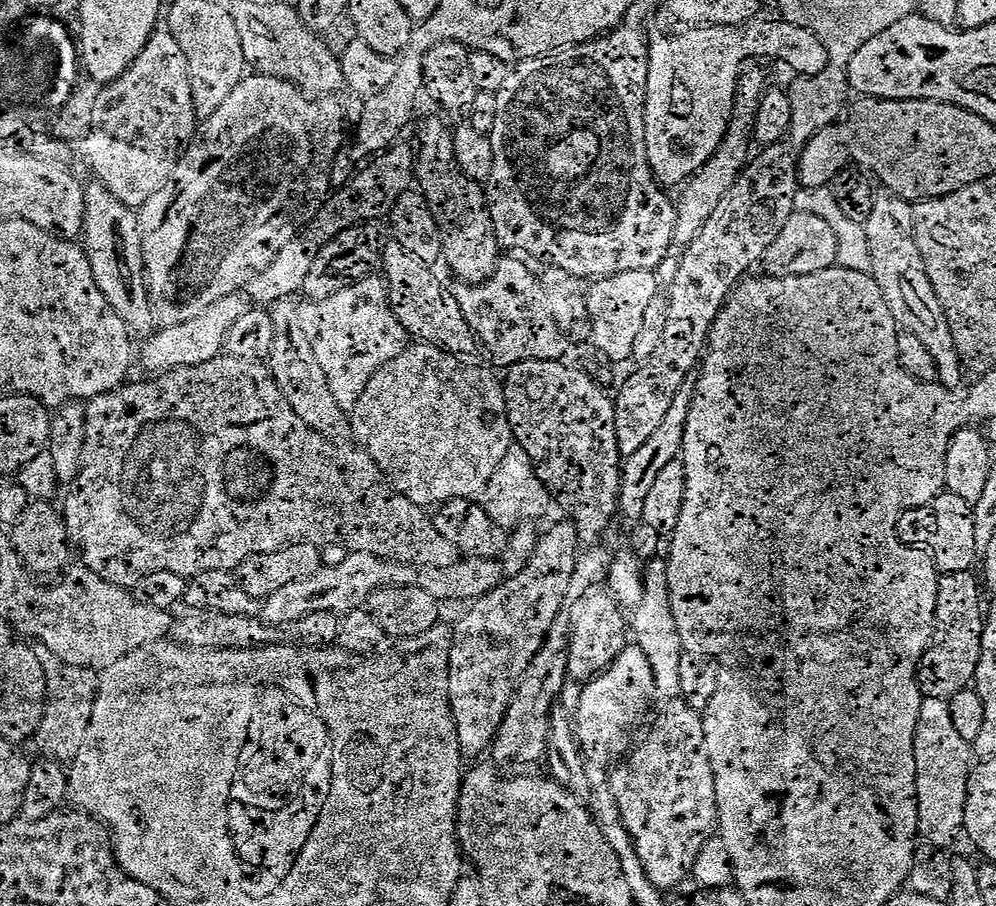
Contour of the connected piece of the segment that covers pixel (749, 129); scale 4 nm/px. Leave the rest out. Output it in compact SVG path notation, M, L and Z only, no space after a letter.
M745 70L740 73L740 81L736 87L736 104L732 108L732 118L728 121L728 133L718 150L704 163L703 167L681 189L681 196L676 200L676 216L673 245L678 248L687 247L701 232L702 226L710 218L722 198L729 192L730 187L740 176L747 164L753 143L753 124L756 111L759 110L760 100L766 95L764 76L760 72Z

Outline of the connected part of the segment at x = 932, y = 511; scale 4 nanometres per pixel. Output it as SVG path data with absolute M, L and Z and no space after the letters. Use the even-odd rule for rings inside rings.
M945 490L925 508L907 512L900 519L898 531L901 537L904 538L916 536L915 543L920 546L926 546L941 573L971 572L978 564L976 524L978 524L978 518L972 512L972 505L967 504L962 498L958 498L953 492Z

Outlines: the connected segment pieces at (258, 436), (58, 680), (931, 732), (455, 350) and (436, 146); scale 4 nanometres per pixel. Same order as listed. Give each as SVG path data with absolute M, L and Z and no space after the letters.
M221 354L216 360L210 362L202 362L202 366L190 366L189 368L179 368L173 372L166 372L157 375L155 378L144 378L141 384L132 384L133 382L125 383L123 386L116 389L114 392L107 392L101 396L96 396L92 400L87 401L84 413L86 414L86 438L88 442L88 452L84 452L84 476L80 476L80 485L70 488L69 496L64 500L62 505L62 515L64 517L65 529L68 532L69 541L73 545L80 547L80 552L84 555L82 560L83 567L88 568L94 574L98 574L98 578L102 578L106 582L116 585L118 588L125 590L135 589L136 584L143 576L152 575L156 571L170 571L172 574L180 575L185 578L191 578L198 574L206 574L207 572L232 572L242 562L246 562L246 558L250 558L254 554L266 554L273 552L279 548L284 548L288 544L315 544L321 550L327 548L344 548L345 553L361 552L362 554L374 554L374 558L382 558L383 560L392 560L395 564L410 564L417 569L423 568L445 568L451 570L461 563L462 554L454 546L454 542L446 542L446 538L442 538L442 534L438 534L438 530L434 530L429 513L425 509L419 508L414 502L410 502L404 496L399 496L398 493L392 491L387 480L380 475L378 466L368 457L367 452L363 450L355 450L345 458L344 464L339 464L332 456L327 456L320 449L321 441L318 439L315 432L308 429L301 420L294 414L294 410L290 410L290 406L285 402L283 394L276 388L276 382L272 379L267 367L259 368L260 364L249 362L246 360L236 360L234 357Z
M35 643L32 649L46 677L43 718L36 731L34 744L37 744L43 757L61 764L70 764L82 750L99 679L91 668L70 666L69 663L61 662L46 646Z
M924 698L914 738L914 762L920 836L925 845L951 849L951 844L964 832L968 774L974 767L974 748L958 735L947 700Z
M388 242L382 248L382 279L388 292L388 305L398 322L413 341L432 344L443 348L454 356L468 358L472 351L477 351L476 335L470 330L466 318L456 301L455 291L447 288L433 269L416 261L406 250L395 242Z
M443 119L425 122L420 132L420 152L418 148L414 156L414 180L432 211L441 236L448 236L448 255L442 258L443 263L452 267L453 274L465 285L485 284L496 269L492 265L492 237L496 232L488 232L491 218L484 220L488 205L480 208L480 199L486 196L485 189L464 175L456 164L452 137Z

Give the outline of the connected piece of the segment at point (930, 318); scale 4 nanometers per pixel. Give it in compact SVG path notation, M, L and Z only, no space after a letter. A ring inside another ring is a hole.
M884 198L875 201L873 213L863 226L866 242L870 242L870 274L878 282L878 290L882 290L886 306L890 306L890 314L903 331L914 334L926 346L937 366L937 381L946 388L959 389L966 373L958 358L958 346L954 346L954 334L950 334L950 322L946 322L938 294L934 294L934 286L930 286L930 274L926 274L926 262L922 262L922 254L918 254L916 241L909 233L898 230L890 215L888 200Z

